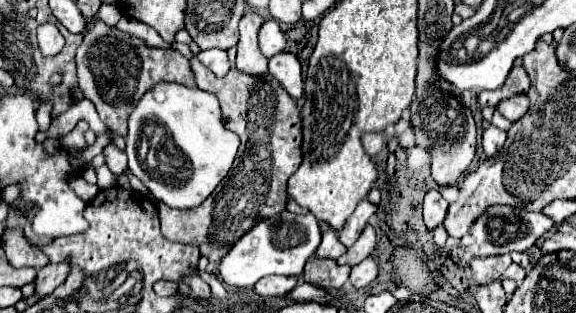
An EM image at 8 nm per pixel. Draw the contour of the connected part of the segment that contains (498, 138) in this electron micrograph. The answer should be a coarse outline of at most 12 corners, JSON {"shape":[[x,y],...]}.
{"shape":[[487,126],[483,152],[489,158],[499,154],[507,132]]}

